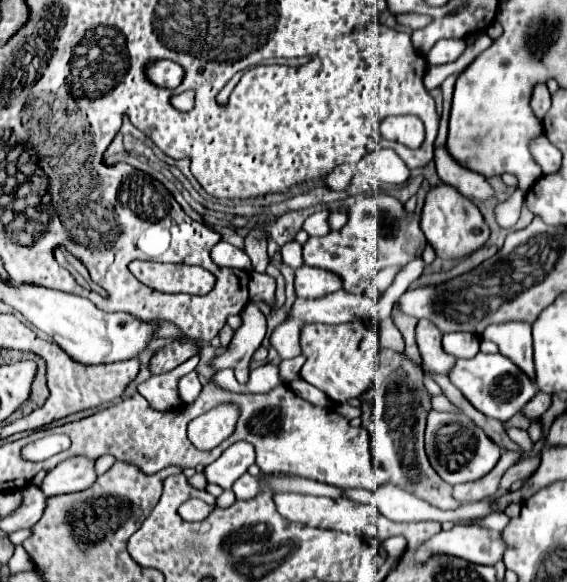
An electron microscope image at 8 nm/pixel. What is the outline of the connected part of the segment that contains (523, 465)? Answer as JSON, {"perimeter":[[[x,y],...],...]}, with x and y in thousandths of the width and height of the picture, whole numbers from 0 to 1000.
{"perimeter":[[[951,773],[944,784],[937,784],[937,787],[915,790],[908,801],[901,801],[901,804],[887,814],[880,838],[894,845],[905,828],[912,828],[912,825],[929,825],[929,821],[951,804],[951,794],[954,794],[954,773]]]}

